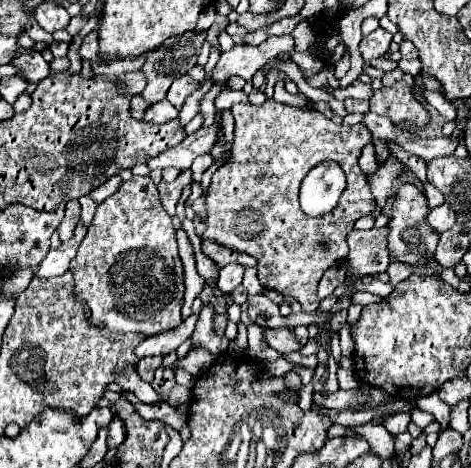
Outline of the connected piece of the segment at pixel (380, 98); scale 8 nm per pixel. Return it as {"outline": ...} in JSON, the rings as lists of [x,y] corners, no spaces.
{"outline":[[[404,75],[392,87],[382,87],[370,99],[370,111],[378,115],[390,115],[390,119],[396,125],[404,125],[406,121],[410,121],[416,123],[418,127],[424,127],[428,123],[428,113],[416,101],[416,95],[412,93],[412,85],[414,85],[414,77]]]}

